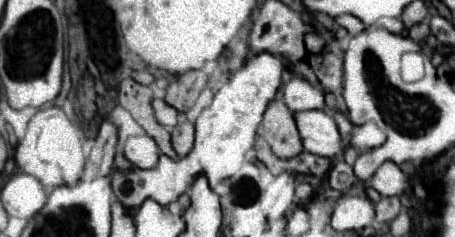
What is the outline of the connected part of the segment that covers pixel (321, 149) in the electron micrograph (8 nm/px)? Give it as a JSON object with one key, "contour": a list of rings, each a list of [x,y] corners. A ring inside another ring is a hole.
{"contour":[[[322,109],[298,111],[296,127],[300,127],[300,137],[308,153],[320,157],[342,157],[342,137],[338,133],[336,121]]]}

